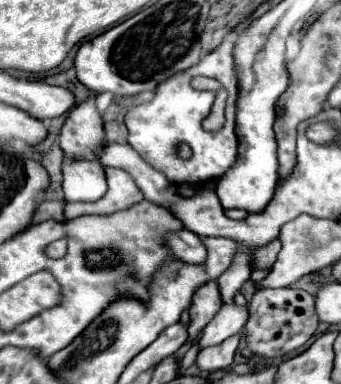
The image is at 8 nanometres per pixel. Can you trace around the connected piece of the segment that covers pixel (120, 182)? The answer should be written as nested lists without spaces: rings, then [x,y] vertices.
[[[105,166],[105,176],[107,176],[109,190],[99,202],[93,204],[95,214],[113,214],[119,210],[127,210],[133,204],[143,200],[143,194],[133,184],[133,180],[127,172]]]

